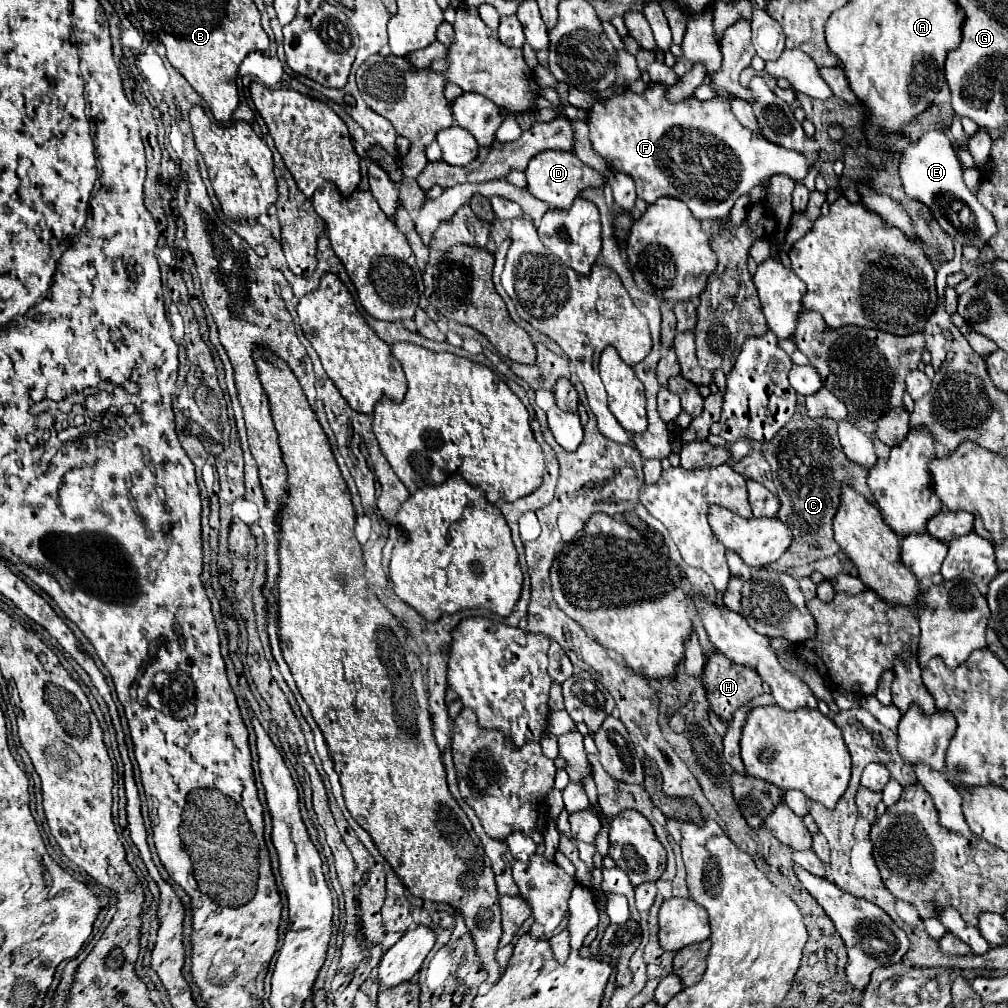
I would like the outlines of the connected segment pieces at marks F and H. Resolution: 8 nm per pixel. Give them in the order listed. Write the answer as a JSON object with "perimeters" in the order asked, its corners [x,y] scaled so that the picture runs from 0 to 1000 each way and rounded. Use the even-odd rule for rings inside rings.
{"perimeters":[[[[645,81],[639,93],[621,89],[619,97],[591,101],[583,111],[583,127],[589,149],[605,163],[605,167],[619,169],[629,177],[633,196],[647,202],[651,196],[669,194],[677,198],[692,218],[718,216],[734,194],[742,192],[748,185],[766,177],[768,173],[782,173],[786,179],[794,181],[804,171],[800,157],[792,149],[770,145],[738,127],[724,111],[722,99],[706,97],[694,101],[685,97],[683,101],[665,103],[657,93],[651,93],[651,81]]],[[[708,647],[700,657],[698,681],[706,704],[720,716],[728,712],[732,702],[762,685],[748,665],[738,665],[738,661],[722,657],[714,647]]]]}

